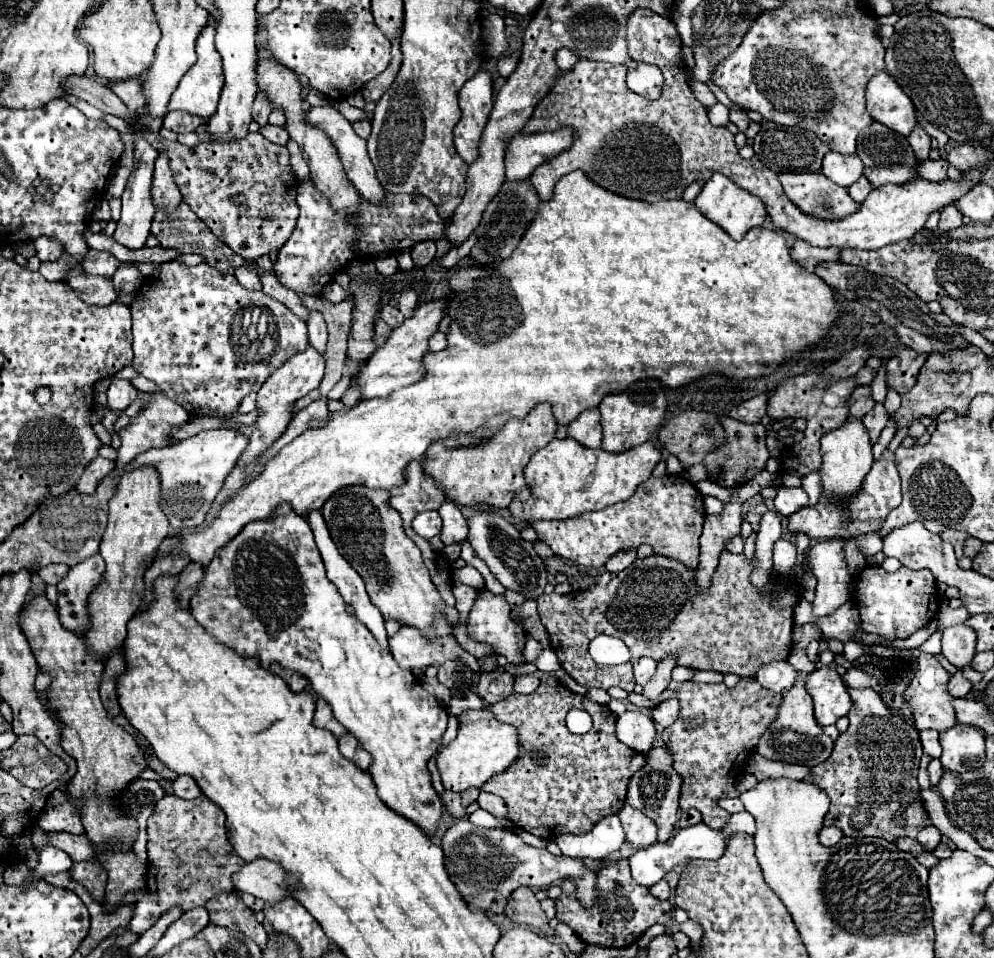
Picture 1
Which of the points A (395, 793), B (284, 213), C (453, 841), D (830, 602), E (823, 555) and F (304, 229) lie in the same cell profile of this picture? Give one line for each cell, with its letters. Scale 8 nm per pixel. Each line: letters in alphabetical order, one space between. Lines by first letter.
A
B
C
D E
F

